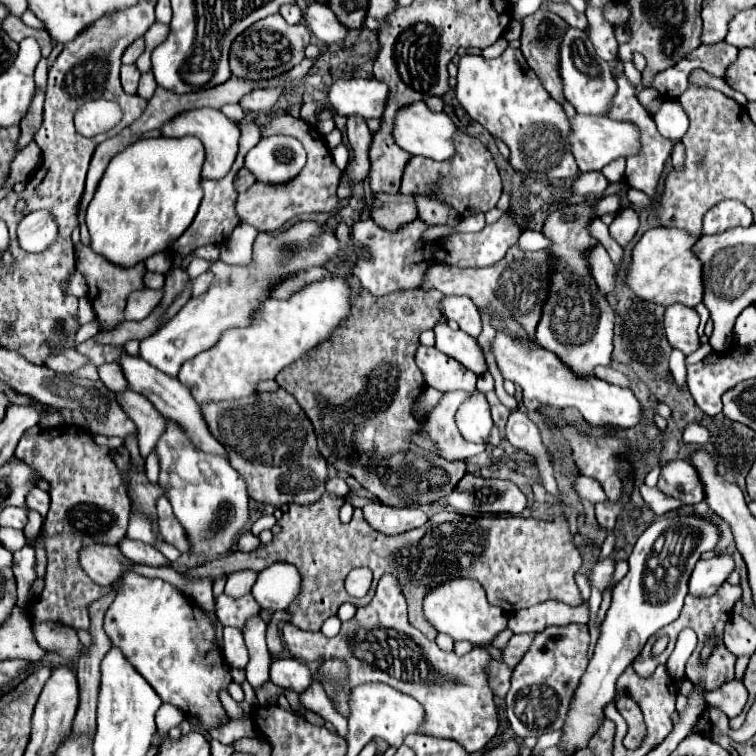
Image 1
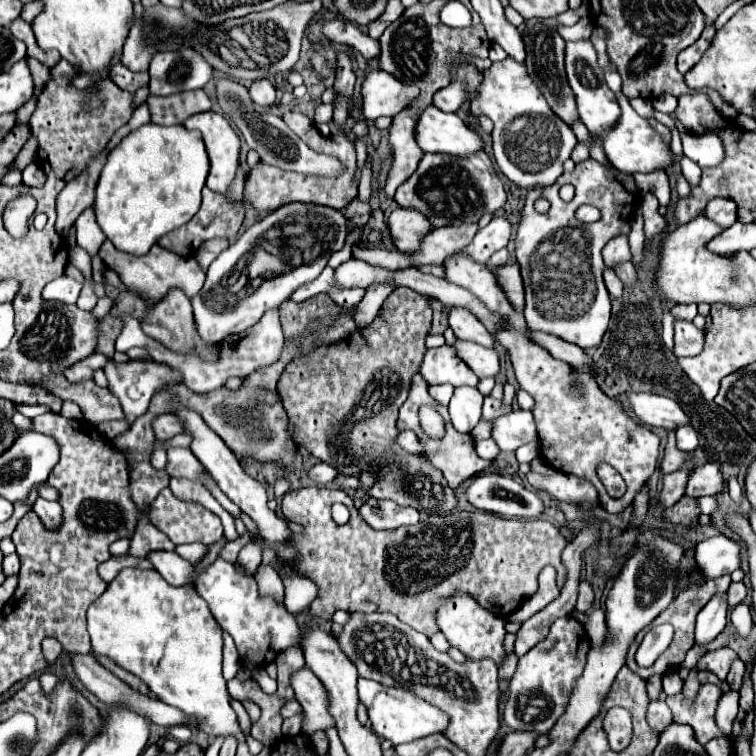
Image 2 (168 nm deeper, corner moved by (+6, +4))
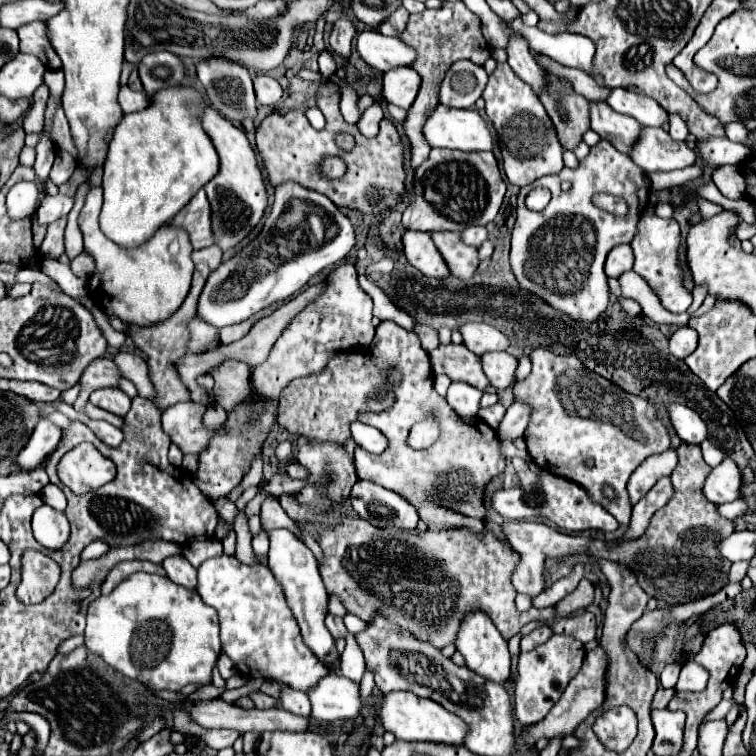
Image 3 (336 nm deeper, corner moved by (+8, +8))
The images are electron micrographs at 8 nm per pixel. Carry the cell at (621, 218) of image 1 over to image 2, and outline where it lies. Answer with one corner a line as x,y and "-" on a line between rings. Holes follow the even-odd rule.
617,237
617,239
611,239
605,249
603,249
603,259
605,259
605,265
609,269
615,269
617,265
625,263
631,259
631,251
629,251
629,243
627,243
627,237

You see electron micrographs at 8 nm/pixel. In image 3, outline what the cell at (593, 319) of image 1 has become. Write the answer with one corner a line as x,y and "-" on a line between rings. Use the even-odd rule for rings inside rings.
599,141
591,149
591,153
583,161
579,161
579,165
575,169
563,167
563,171
557,173
557,175
547,175
547,177
537,179
533,183
533,187
547,187
553,193
553,197
551,197
551,203
543,211
529,211
525,207
525,197
531,191
531,187
527,185
519,191
519,195
517,195
517,221
515,221
513,239
511,239
511,267
513,267
513,273
515,273
519,285
525,291
531,291
539,299
543,299
545,303
555,307
557,311
563,311
565,315
569,315
575,321
595,323
605,313
607,303
609,303
609,285
607,285
607,275
603,271
605,257
615,245
631,243
631,239
635,235
639,215
645,211
645,207
649,203
647,177
629,159
629,155
617,151
607,141
-
561,181
569,181
571,189
561,191
-
597,193
623,197
627,201
627,207
629,207
627,217
615,217
613,213
607,213
607,211
599,209
593,203
593,195
597,195

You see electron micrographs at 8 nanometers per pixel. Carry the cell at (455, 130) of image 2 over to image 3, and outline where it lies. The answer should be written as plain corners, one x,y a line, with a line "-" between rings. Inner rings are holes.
437,105
423,127
423,135
431,147
459,151
491,151
491,133
475,109
453,109

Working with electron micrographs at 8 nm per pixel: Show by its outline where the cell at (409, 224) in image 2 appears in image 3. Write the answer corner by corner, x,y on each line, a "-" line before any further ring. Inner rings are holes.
405,229
401,241
403,241
403,251
405,251
407,261
413,267
417,267
421,273
425,273
427,277
435,277
435,279
443,279
449,275
449,269
427,231

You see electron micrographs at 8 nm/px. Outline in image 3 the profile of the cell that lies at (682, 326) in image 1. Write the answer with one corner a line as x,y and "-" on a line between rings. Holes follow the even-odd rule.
679,327
671,337
671,355
675,355
677,359
685,359
687,355
691,355
697,349
697,335
695,329
691,327

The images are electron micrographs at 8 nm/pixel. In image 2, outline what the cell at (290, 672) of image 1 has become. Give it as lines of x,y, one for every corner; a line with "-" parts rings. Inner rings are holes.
307,667
291,675
291,685
295,689
297,701
303,705
303,735
309,737
315,731
325,731
335,725
335,719
329,715
327,689

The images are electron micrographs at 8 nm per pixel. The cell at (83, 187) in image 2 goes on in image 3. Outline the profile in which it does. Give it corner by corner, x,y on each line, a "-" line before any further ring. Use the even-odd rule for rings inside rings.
57,219
49,225
47,229
47,237
41,245
41,253
45,257
51,257
51,259
57,259
65,247
63,247
63,233
65,233
65,225
67,225
67,219

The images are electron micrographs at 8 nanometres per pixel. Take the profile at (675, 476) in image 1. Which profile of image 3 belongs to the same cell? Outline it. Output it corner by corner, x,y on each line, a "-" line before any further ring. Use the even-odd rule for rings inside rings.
727,457
707,475
703,485
703,495
713,503
727,503
741,497
739,487
741,487
741,473
735,461

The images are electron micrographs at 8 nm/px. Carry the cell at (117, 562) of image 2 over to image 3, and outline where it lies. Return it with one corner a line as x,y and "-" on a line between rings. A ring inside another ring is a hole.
123,561
123,563
117,563
117,565
109,571
109,575
107,575
101,591
103,591
103,593
111,593
111,591
117,587
117,583
121,583
121,579
125,579
125,577
129,577
131,573
137,573
137,571
147,571
147,573
165,575
165,569
163,569
161,565
157,565
157,563
151,563
151,561

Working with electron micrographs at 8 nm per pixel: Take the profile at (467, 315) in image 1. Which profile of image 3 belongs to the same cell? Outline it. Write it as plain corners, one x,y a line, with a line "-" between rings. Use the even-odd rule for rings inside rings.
477,321
463,323
459,331
463,335
465,347
477,355
487,353
487,351
505,351
509,345
507,337
499,329
485,323
477,323

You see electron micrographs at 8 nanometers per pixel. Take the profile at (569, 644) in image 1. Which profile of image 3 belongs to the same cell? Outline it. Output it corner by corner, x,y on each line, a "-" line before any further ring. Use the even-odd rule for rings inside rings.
553,633
547,643
519,655
519,677
515,681
515,717
521,725
533,725
545,719
549,709
559,701
567,683
579,673
585,659
583,643
569,635

